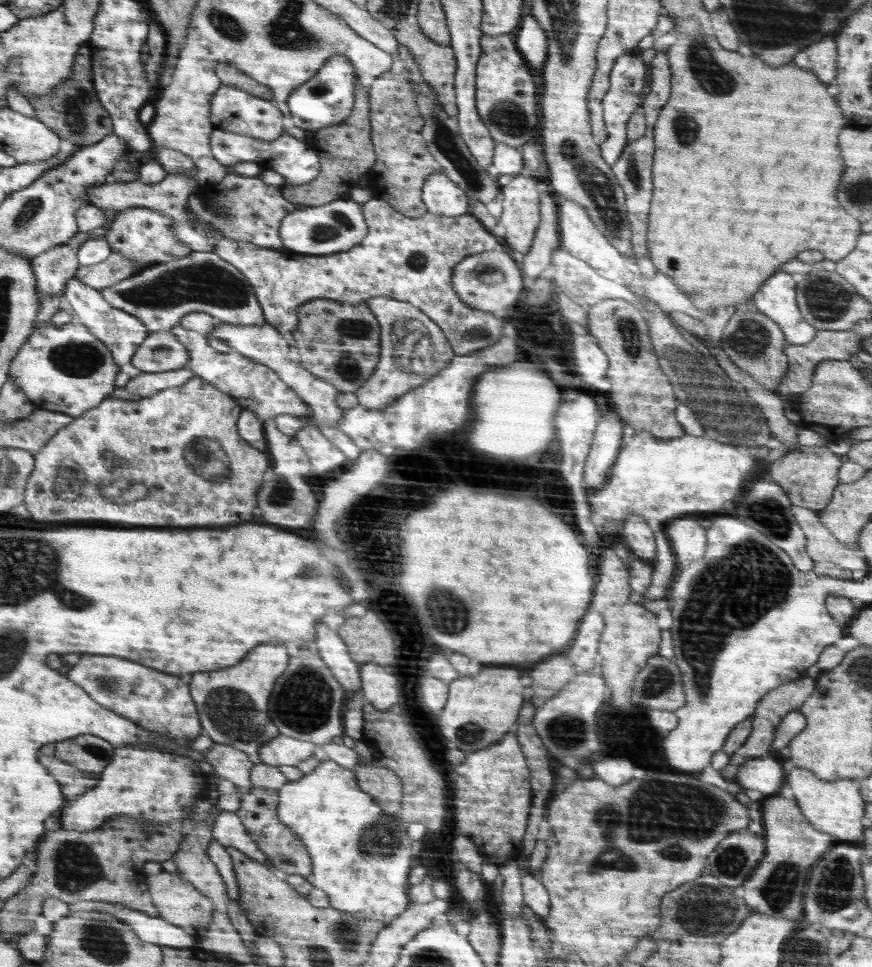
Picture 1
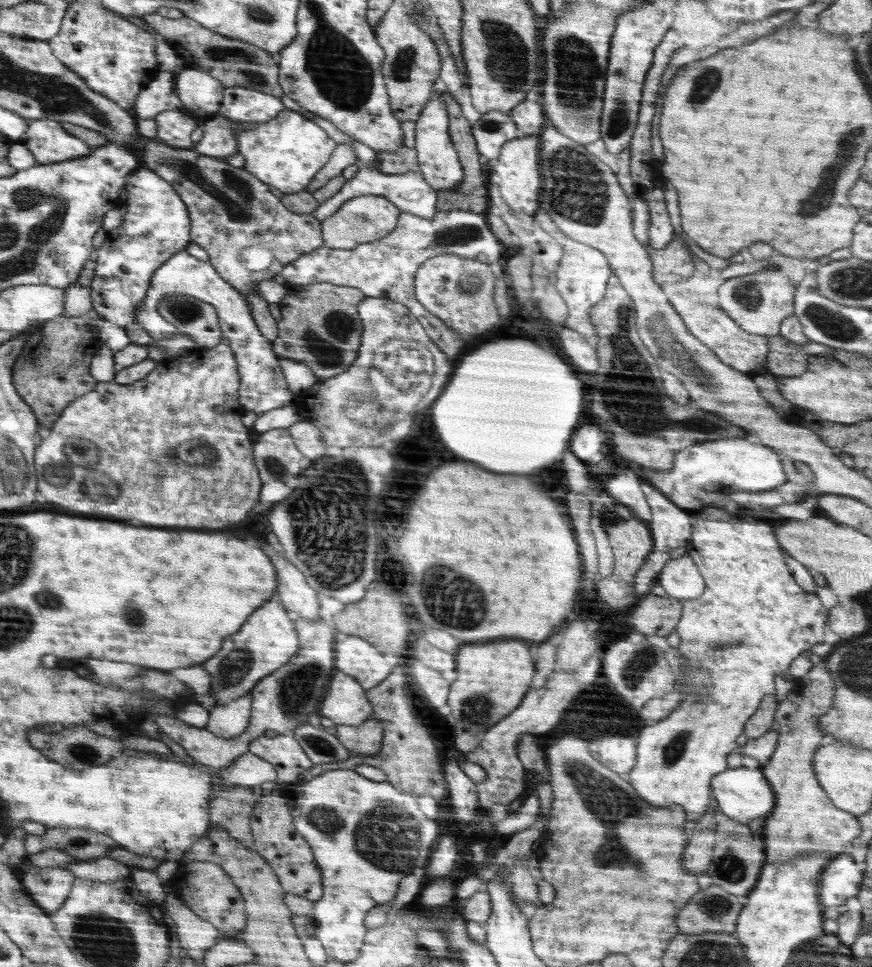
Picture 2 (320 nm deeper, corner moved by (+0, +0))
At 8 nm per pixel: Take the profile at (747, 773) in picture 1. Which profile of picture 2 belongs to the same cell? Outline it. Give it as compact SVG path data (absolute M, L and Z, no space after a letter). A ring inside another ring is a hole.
M742 766L720 772L712 779L711 797L719 812L740 825L748 825L759 816L768 817L775 805L774 792L761 768L749 770Z

